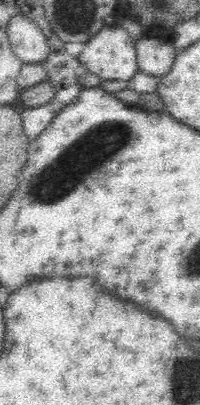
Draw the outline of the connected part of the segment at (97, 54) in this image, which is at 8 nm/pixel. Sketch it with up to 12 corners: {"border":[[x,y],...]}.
{"border":[[102,27],[77,56],[102,80],[139,70],[122,27]]}

